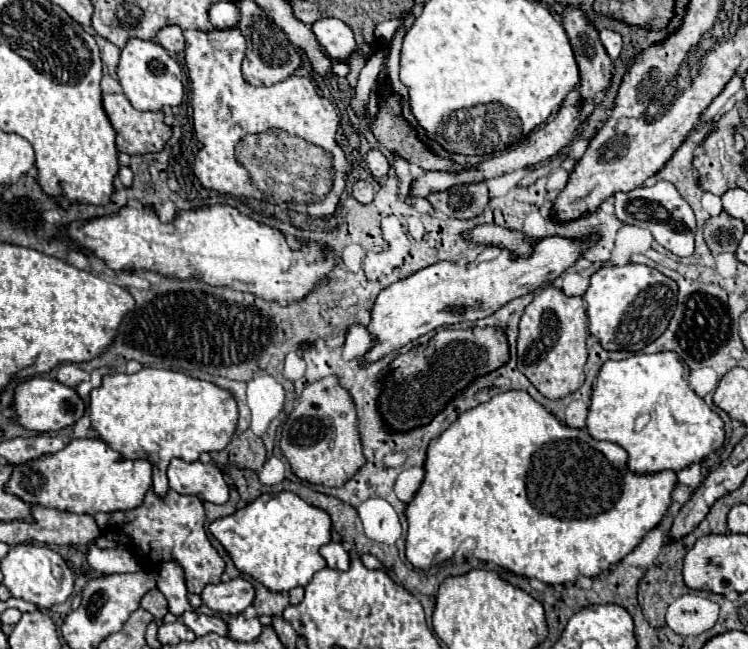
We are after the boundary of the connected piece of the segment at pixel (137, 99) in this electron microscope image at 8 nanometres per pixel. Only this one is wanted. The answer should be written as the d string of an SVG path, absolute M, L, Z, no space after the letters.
M131 37L127 41L127 45L121 49L117 77L123 87L123 93L139 111L159 111L167 105L179 105L183 99L181 65L153 39Z

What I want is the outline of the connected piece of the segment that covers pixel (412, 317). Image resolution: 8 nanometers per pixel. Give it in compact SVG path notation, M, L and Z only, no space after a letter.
M549 235L533 243L533 251L525 255L513 255L505 247L487 247L473 263L459 265L451 261L439 261L429 265L407 279L401 279L377 295L371 311L369 333L375 335L375 347L365 355L365 361L377 361L379 357L403 347L409 341L441 327L465 321L477 321L493 315L505 303L533 293L541 283L555 281L563 271L573 267L587 249L599 241L599 235L563 237Z

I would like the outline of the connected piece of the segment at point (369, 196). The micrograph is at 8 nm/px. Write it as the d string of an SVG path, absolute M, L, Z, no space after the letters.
M359 179L359 181L353 185L353 197L355 197L359 203L371 203L371 201L373 201L373 185L371 185L369 181Z

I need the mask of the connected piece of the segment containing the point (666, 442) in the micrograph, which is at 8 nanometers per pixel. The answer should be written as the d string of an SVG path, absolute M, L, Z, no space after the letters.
M675 351L646 354L637 352L629 359L605 361L591 395L587 431L593 439L613 441L629 453L633 473L657 473L663 469L679 471L691 463L703 461L711 451L723 445L723 419L689 387L689 369Z

